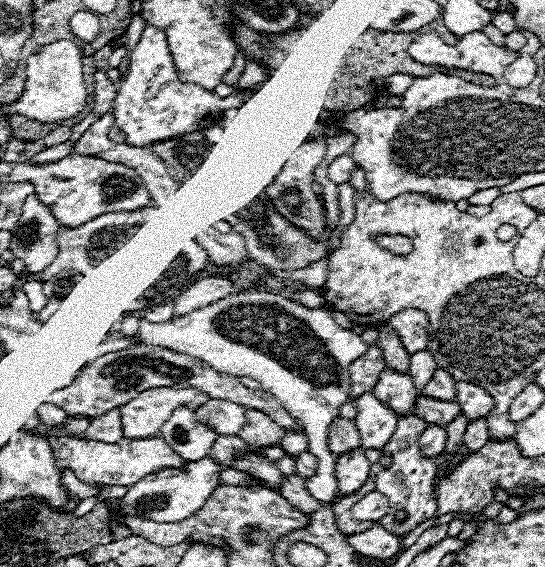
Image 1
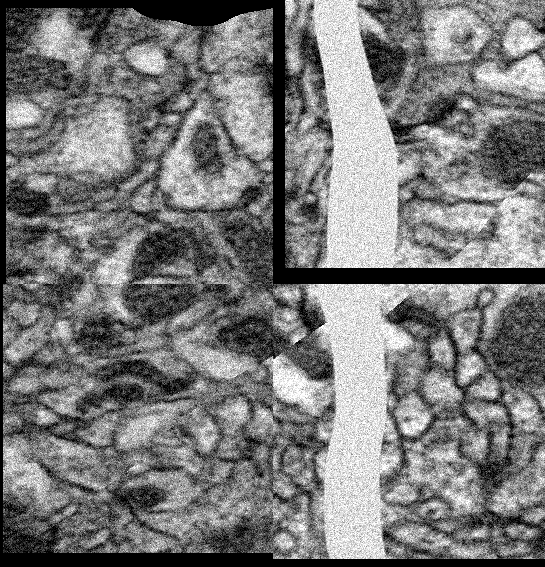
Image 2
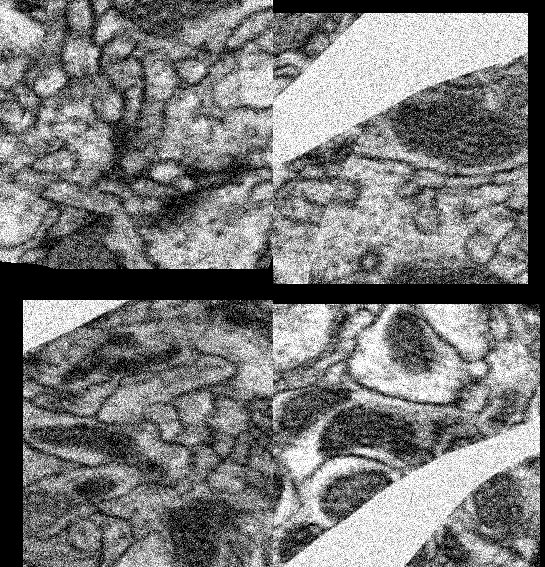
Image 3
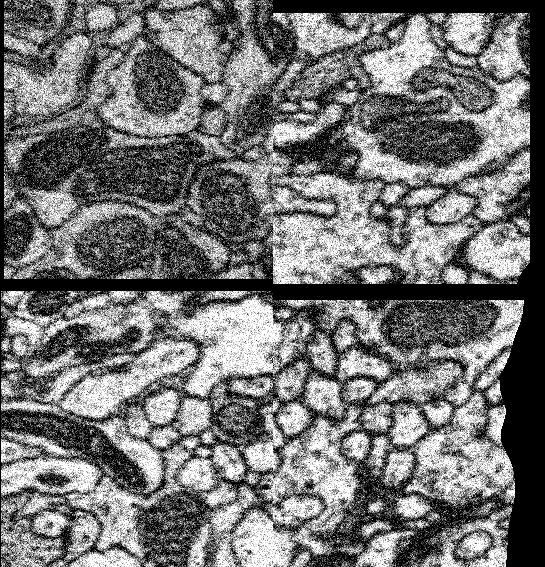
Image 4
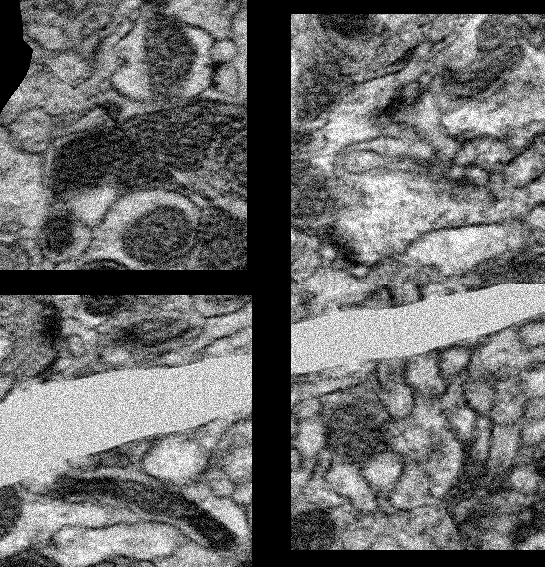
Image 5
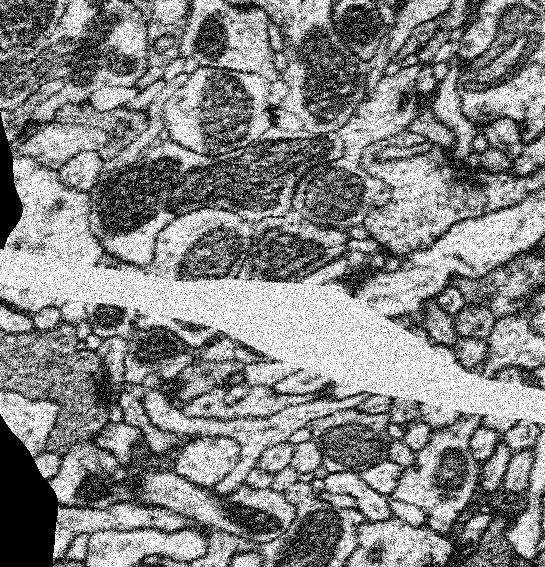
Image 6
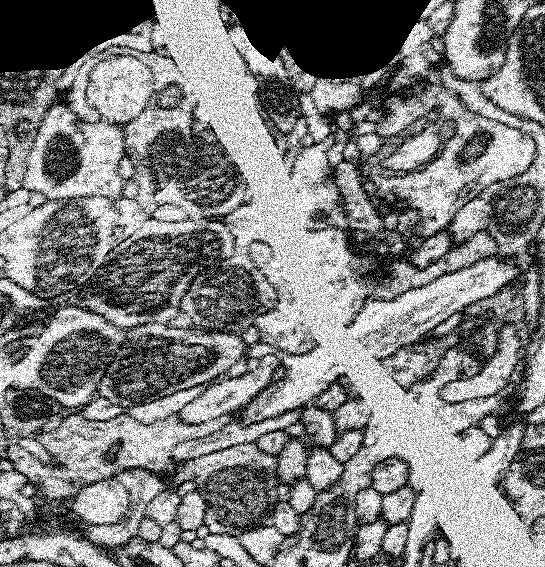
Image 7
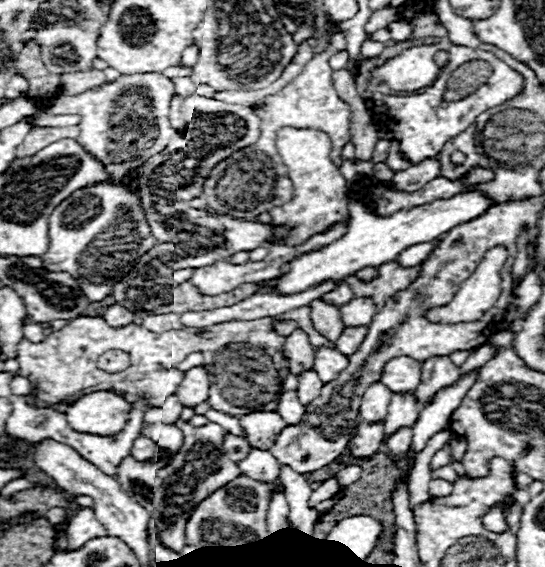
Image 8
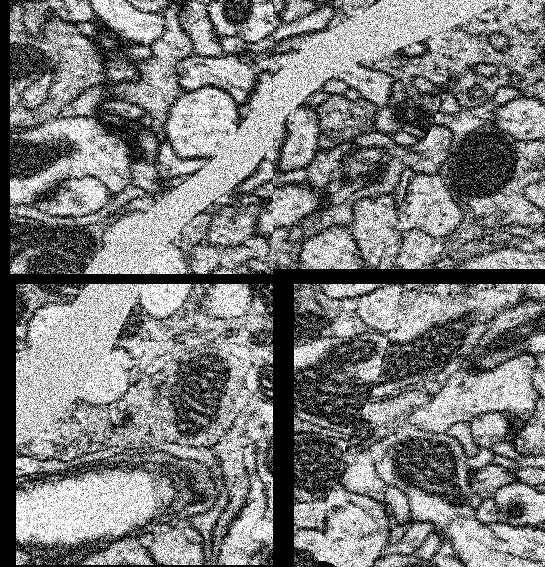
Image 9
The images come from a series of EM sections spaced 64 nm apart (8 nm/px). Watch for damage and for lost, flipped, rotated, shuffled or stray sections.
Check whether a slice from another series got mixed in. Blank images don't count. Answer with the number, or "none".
9

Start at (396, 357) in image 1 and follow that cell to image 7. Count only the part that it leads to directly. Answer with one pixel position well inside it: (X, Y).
(320, 426)

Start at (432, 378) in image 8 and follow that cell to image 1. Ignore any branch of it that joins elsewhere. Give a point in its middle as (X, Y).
(526, 403)

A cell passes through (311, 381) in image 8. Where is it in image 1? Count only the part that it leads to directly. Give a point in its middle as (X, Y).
(375, 423)

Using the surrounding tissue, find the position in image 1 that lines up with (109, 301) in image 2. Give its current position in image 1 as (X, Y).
(75, 263)

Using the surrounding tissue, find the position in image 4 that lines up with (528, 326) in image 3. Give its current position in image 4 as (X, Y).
(270, 52)

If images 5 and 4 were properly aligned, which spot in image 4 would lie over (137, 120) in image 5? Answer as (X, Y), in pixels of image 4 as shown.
(120, 153)

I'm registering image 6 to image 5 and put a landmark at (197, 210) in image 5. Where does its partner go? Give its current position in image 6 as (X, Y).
(247, 224)

